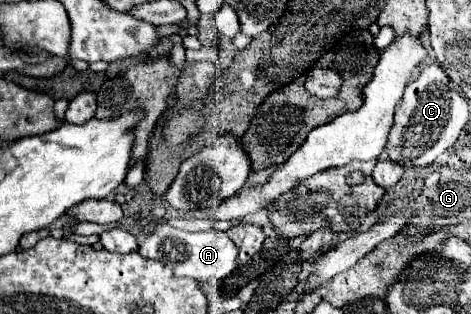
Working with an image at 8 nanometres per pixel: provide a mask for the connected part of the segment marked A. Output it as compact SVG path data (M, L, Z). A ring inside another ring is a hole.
M157 223L157 229L141 239L139 253L143 257L163 261L179 277L191 277L205 283L209 279L229 277L231 271L237 267L239 249L233 245L233 241L225 233L217 229L209 229L203 233L187 233L187 231L171 227L169 223Z

